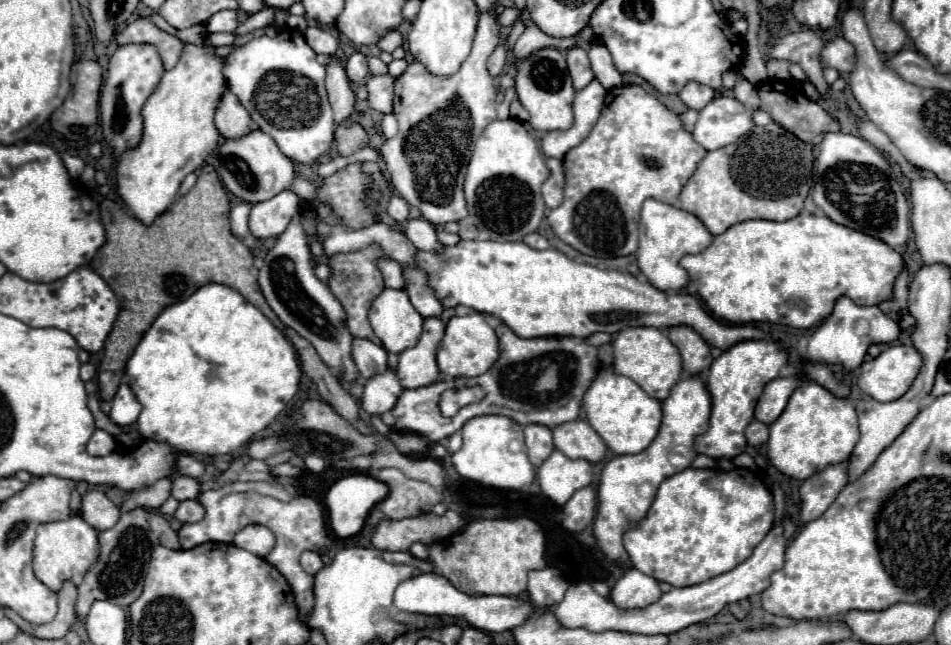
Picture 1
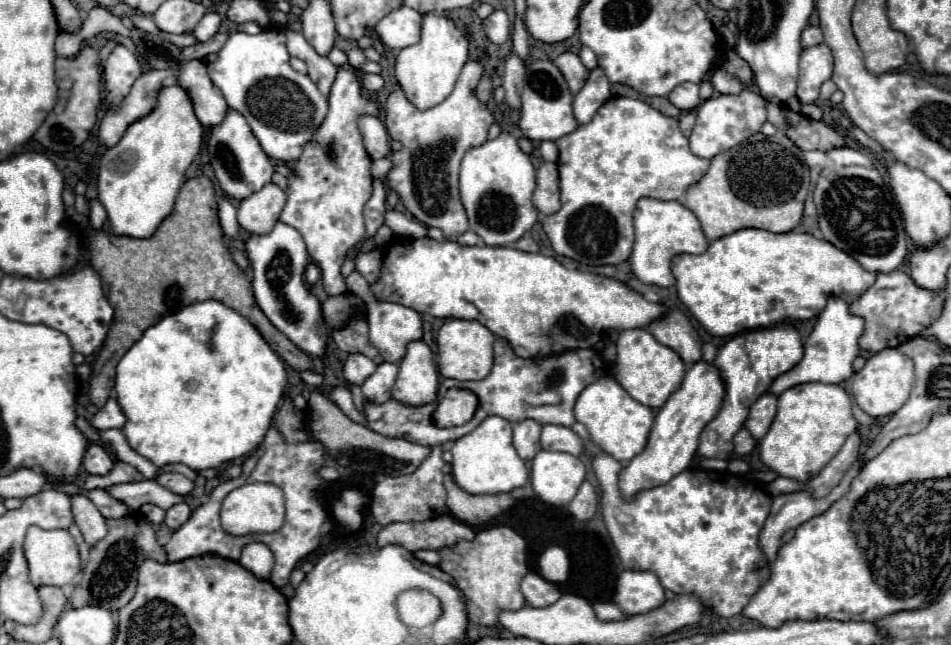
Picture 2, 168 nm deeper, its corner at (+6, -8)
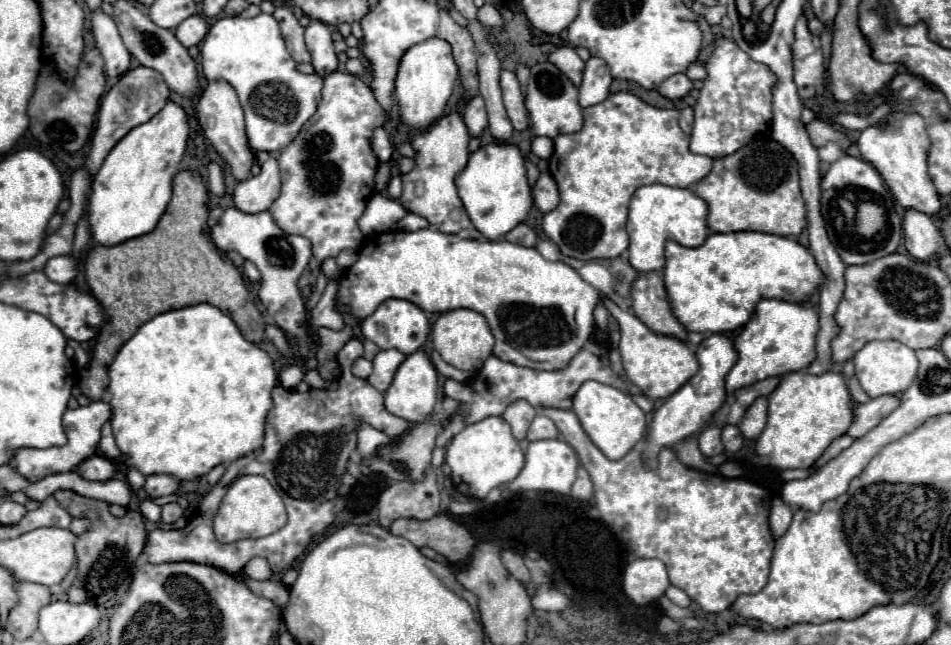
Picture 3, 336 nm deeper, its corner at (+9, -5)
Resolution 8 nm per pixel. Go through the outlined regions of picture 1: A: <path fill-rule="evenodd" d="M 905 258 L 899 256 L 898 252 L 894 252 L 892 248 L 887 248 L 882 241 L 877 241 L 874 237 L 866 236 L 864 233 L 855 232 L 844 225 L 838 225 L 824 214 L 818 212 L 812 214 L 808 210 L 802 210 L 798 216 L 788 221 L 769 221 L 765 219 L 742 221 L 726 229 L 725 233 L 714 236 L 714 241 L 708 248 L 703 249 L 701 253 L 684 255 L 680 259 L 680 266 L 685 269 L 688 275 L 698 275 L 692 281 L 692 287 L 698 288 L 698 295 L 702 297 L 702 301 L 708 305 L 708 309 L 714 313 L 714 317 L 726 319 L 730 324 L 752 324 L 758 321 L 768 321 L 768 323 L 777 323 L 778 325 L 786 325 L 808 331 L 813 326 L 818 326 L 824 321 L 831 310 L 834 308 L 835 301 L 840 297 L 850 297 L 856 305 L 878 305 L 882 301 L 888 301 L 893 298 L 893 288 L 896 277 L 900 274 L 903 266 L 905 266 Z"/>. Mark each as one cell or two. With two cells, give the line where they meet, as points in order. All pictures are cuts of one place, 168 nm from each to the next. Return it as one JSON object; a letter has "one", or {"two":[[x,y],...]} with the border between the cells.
{"A":"one"}

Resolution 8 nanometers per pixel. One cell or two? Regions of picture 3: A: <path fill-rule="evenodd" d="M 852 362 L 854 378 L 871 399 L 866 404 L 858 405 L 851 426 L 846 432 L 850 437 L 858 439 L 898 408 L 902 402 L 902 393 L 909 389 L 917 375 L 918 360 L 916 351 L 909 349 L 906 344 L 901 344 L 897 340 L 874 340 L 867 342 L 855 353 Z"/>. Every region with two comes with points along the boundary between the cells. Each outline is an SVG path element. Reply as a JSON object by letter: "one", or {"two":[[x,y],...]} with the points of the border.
{"A":{"two":[[901,395],[899,393],[885,393],[882,396],[871,399]]}}

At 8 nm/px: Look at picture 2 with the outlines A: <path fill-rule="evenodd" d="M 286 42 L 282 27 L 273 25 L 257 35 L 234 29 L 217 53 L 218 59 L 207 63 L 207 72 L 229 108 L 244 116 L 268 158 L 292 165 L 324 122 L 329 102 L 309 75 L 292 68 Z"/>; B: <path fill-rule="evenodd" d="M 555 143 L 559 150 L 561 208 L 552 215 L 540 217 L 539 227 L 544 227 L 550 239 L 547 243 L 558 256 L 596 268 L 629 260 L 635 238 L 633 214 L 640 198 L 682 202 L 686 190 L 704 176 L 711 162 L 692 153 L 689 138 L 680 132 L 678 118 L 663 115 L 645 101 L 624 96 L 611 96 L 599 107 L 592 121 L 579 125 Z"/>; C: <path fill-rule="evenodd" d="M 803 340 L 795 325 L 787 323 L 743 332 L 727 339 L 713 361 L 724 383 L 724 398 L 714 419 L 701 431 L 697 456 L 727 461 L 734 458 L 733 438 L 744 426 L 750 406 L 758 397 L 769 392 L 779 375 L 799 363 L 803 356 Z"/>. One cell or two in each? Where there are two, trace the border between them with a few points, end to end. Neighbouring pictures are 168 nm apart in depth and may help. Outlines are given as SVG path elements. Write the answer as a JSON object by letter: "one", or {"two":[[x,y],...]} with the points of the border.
{"A":"one","B":"one","C":"one"}

